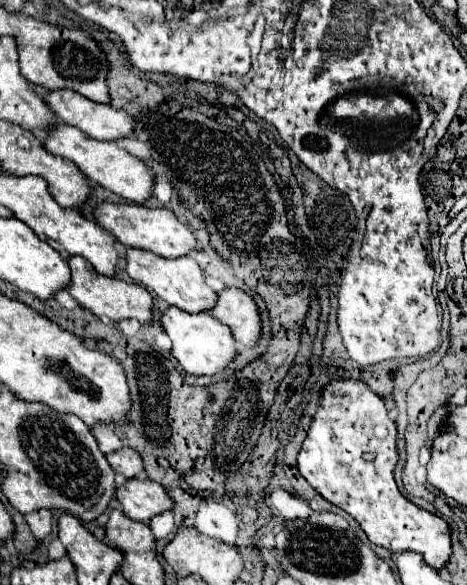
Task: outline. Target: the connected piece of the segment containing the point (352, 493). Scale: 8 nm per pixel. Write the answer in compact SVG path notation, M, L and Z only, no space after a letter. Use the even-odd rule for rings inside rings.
M336 377L322 387L318 409L312 417L308 435L298 453L298 471L324 499L328 499L332 505L352 515L372 543L382 545L392 553L406 549L416 551L424 557L428 565L440 569L448 563L450 555L450 527L444 519L414 505L398 491L392 475L396 465L394 441L396 441L396 423L388 417L384 401L364 381Z

